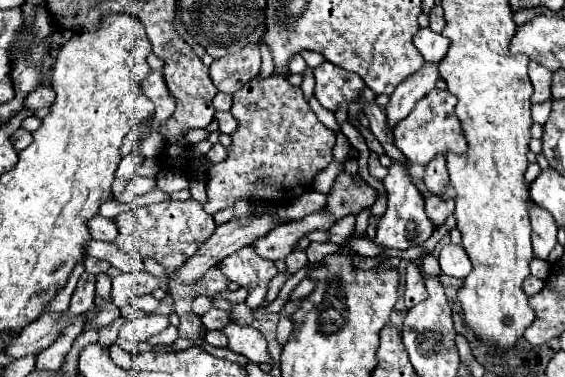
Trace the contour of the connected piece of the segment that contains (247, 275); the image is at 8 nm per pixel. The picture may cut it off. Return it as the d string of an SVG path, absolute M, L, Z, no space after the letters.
M251 245L225 257L217 267L227 279L235 281L237 285L249 287L249 297L245 301L249 309L257 309L263 305L269 291L269 283L277 275L275 263L259 257Z

